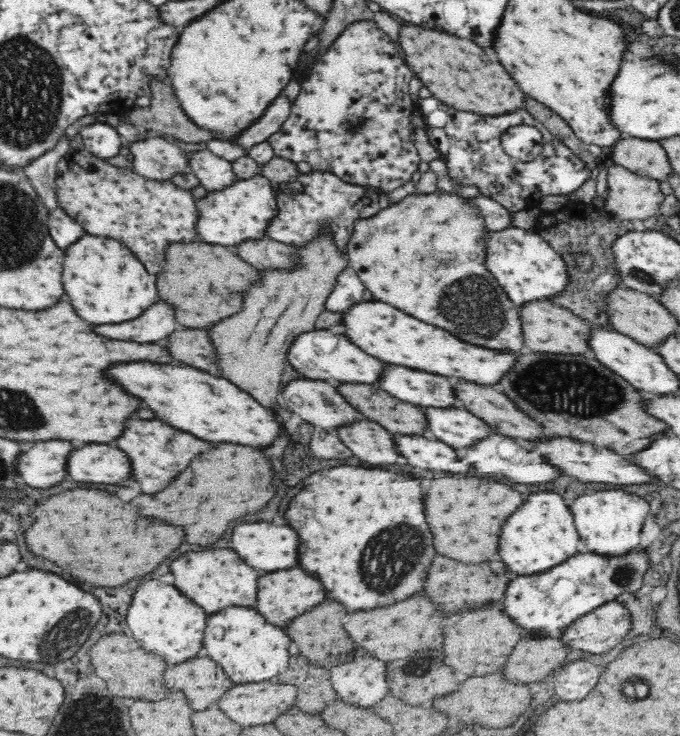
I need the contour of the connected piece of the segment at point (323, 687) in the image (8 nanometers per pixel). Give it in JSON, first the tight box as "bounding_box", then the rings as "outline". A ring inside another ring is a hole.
{"bounding_box":[282,656,336,715],"outline":[[[294,656],[286,674],[282,676],[282,682],[296,684],[298,688],[296,708],[300,708],[300,712],[316,715],[327,705],[334,703],[336,691],[328,679],[330,671],[317,666],[308,666],[304,656]],[[286,674],[296,676],[296,680],[288,680]]]}

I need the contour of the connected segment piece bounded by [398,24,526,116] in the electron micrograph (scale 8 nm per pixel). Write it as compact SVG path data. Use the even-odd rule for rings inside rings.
M405 24L399 28L398 44L405 54L405 64L412 66L422 80L424 86L432 90L436 98L446 102L448 106L454 104L456 110L464 112L476 112L482 116L502 116L524 109L526 94L520 90L518 82L512 80L512 76L504 70L502 64L484 58L482 50L472 44L470 40L462 40L444 32L433 31L412 24ZM470 84L480 84L480 94L486 92L486 96L492 96L494 100L508 100L510 102L452 102L452 100L472 100L474 90L468 88Z

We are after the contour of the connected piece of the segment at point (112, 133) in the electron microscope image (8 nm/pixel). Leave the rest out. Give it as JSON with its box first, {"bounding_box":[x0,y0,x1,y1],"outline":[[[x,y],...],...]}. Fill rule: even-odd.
{"bounding_box":[79,122,122,160],"outline":[[[107,122],[82,126],[79,134],[82,136],[85,150],[102,160],[114,158],[122,152],[122,138],[116,127],[112,127]]]}

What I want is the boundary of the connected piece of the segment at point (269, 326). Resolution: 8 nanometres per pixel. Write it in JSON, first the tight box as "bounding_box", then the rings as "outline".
{"bounding_box":[212,238,348,406],"outline":[[[324,238],[308,248],[302,248],[300,262],[304,264],[292,272],[268,270],[264,284],[254,286],[246,296],[244,310],[232,318],[226,318],[222,324],[212,328],[212,338],[220,352],[222,372],[234,382],[240,384],[246,392],[252,392],[260,404],[272,406],[278,396],[278,382],[284,372],[286,354],[294,338],[302,332],[310,332],[320,312],[324,312],[326,296],[330,294],[336,272],[340,272],[348,262],[338,256],[334,244]]]}

